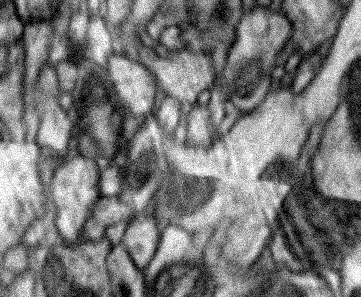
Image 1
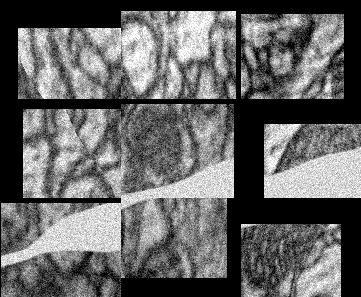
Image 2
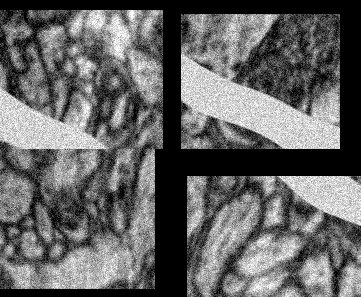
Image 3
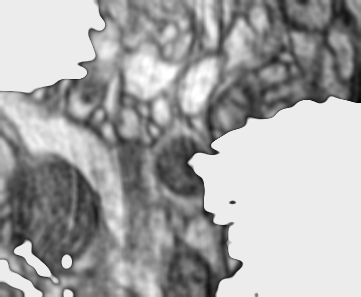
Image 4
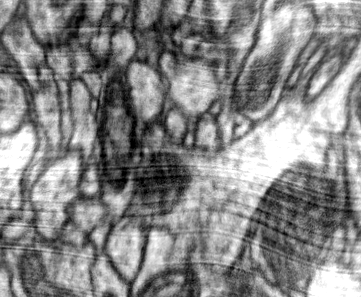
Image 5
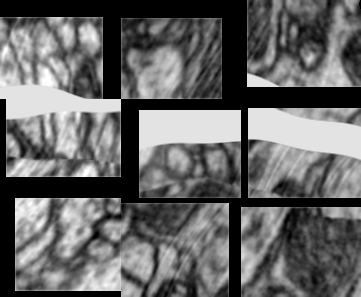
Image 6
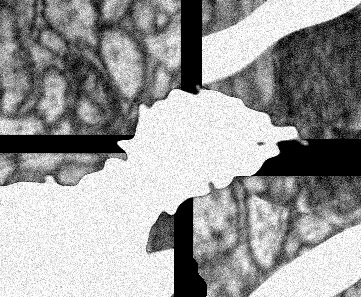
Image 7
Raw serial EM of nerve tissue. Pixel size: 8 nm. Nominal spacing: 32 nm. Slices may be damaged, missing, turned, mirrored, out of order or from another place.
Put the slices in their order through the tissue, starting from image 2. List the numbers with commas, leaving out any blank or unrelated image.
2, 7, 4, 3, 1, 5, 6

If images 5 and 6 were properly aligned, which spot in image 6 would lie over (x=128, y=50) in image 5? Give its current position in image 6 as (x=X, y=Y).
(x=94, y=45)

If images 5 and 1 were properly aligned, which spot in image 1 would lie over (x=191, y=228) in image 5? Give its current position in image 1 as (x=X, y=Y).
(x=209, y=234)

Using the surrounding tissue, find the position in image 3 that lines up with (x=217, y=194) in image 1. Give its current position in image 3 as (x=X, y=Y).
(x=186, y=41)

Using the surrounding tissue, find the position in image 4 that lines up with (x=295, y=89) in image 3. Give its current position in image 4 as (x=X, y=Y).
(x=43, y=247)

